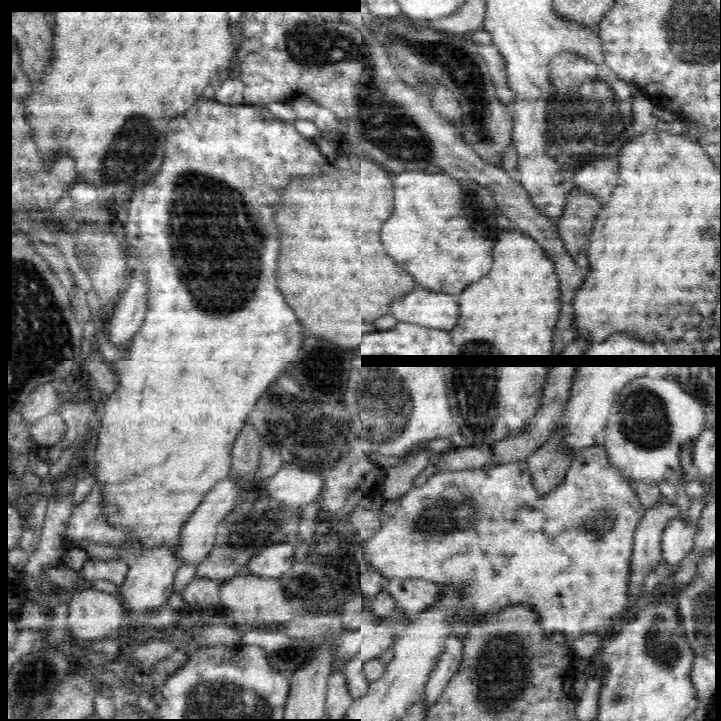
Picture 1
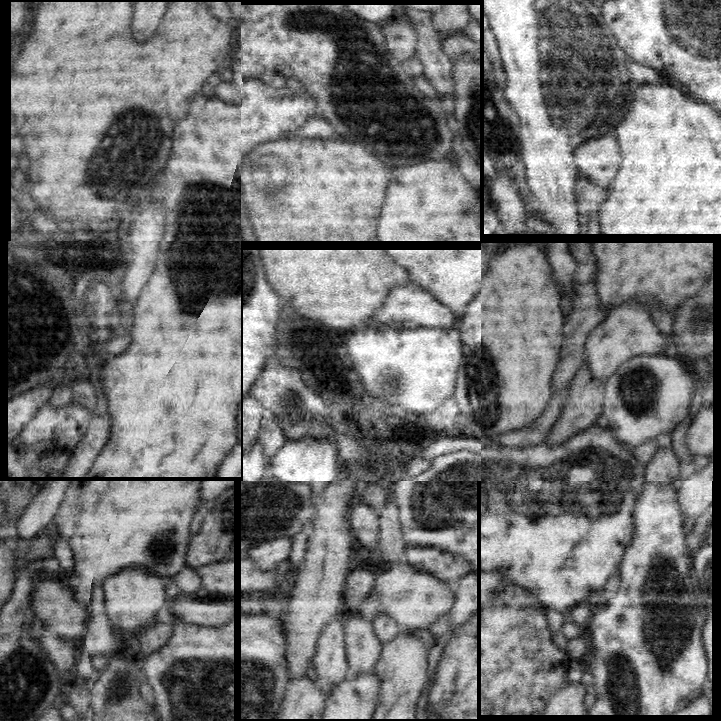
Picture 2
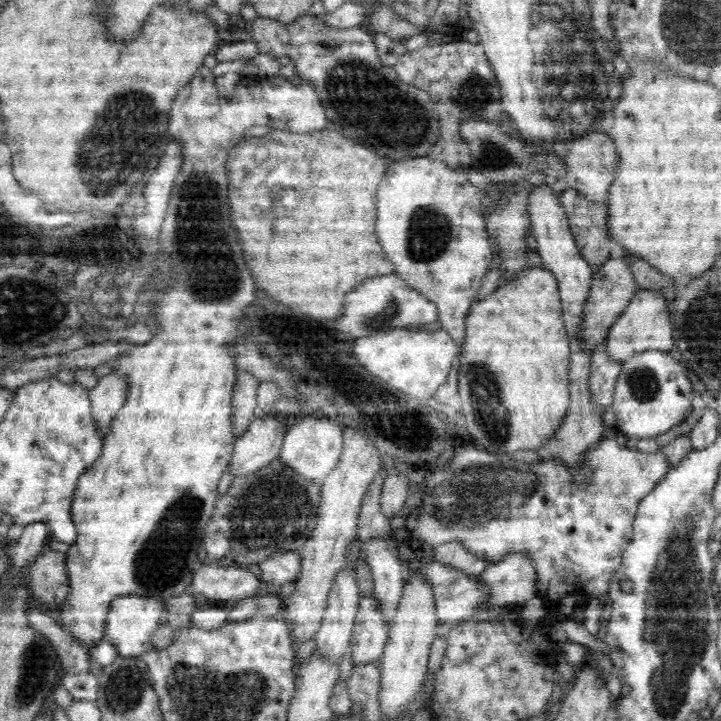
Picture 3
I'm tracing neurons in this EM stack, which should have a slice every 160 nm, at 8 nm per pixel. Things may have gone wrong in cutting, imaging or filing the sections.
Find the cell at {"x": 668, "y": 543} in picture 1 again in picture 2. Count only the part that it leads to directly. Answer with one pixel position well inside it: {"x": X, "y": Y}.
{"x": 702, "y": 484}

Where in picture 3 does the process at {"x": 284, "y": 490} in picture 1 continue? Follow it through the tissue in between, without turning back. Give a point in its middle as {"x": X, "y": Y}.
{"x": 313, "y": 447}

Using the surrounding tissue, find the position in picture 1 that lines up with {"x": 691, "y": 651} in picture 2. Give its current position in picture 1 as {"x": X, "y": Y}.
{"x": 692, "y": 675}

